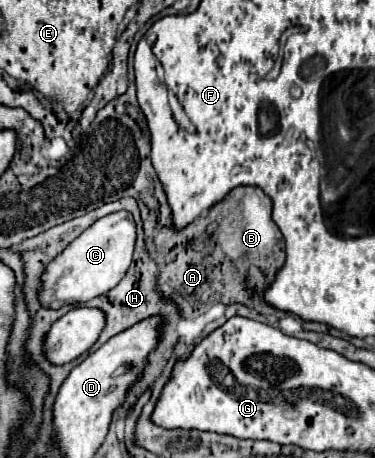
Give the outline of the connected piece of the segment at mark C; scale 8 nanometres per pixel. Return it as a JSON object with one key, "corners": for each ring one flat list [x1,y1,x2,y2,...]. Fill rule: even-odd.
{"corners":[[128,211,110,213,90,225,76,241,56,255,42,271,38,301,44,309,60,309,64,305,82,305,98,295,108,293,120,283,132,263,136,241,136,225]]}

